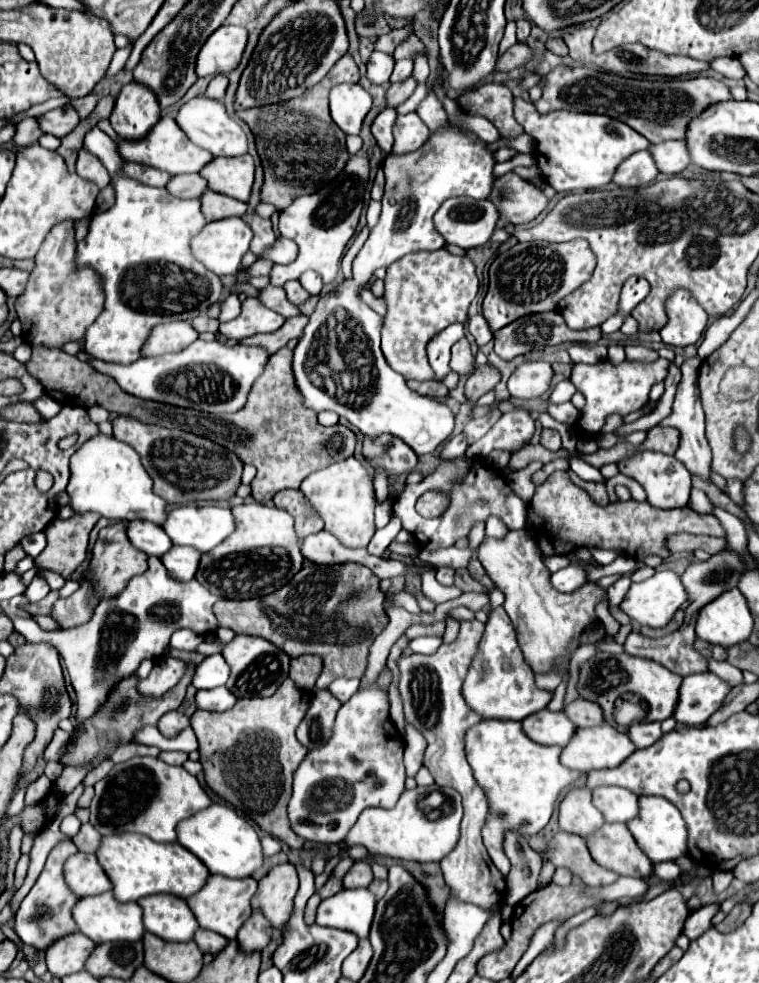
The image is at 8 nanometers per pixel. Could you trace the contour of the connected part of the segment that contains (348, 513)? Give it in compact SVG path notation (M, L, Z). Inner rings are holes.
M349 457L341 463L333 463L321 471L307 475L301 483L301 491L325 521L325 529L333 533L345 547L353 547L353 549L367 547L367 543L375 533L375 525L373 525L375 491L369 471L355 457Z

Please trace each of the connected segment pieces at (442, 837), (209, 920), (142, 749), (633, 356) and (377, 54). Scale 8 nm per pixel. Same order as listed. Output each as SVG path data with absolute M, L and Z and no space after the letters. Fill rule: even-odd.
M415 787L415 789L405 789L393 809L365 809L357 823L351 827L351 833L345 837L345 845L363 845L369 855L373 857L391 857L399 861L419 861L419 863L429 863L429 861L441 861L445 855L449 855L457 841L459 841L459 823L463 817L463 807L461 807L461 797L455 789L449 787ZM429 791L441 791L445 797L453 801L453 811L449 815L443 815L435 821L429 821L423 811L417 807L419 795L427 795Z
M209 875L203 889L197 891L193 897L189 897L187 903L203 929L217 931L227 939L235 939L239 927L245 923L245 919L251 913L251 897L255 895L255 891L257 891L257 881L253 877L231 879L223 875Z
M127 743L127 745L117 747L117 749L113 751L111 759L113 759L115 763L123 763L123 761L135 757L135 755L153 755L153 757L157 757L159 753L161 753L161 751L159 751L157 747L145 747L145 745L141 745L141 743Z
M627 345L625 353L627 353L627 359L631 359L631 361L653 361L659 357L657 351L643 347L643 345Z
M373 51L369 61L367 61L367 77L371 83L387 83L393 71L393 55L389 53L381 53L381 51Z

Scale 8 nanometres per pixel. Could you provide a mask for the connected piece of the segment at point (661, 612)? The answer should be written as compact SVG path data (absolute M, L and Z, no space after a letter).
M659 571L643 583L633 583L619 609L639 625L665 627L685 601L687 593L679 575L673 571Z

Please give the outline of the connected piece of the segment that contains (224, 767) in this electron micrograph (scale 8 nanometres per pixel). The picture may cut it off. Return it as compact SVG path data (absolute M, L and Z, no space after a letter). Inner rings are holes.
M287 679L271 697L239 699L223 713L195 711L191 717L191 727L199 739L199 761L211 791L291 849L301 849L305 843L289 829L287 803L293 773L307 753L297 741L295 729L307 713L309 699L307 691L297 689Z

